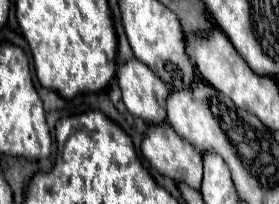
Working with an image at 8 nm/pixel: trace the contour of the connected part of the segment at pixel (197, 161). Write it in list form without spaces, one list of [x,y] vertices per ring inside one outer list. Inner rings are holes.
[[[170,124],[150,126],[144,142],[142,154],[148,164],[162,176],[172,178],[174,182],[184,182],[192,188],[202,184],[202,154],[192,148],[186,140],[180,140]]]

